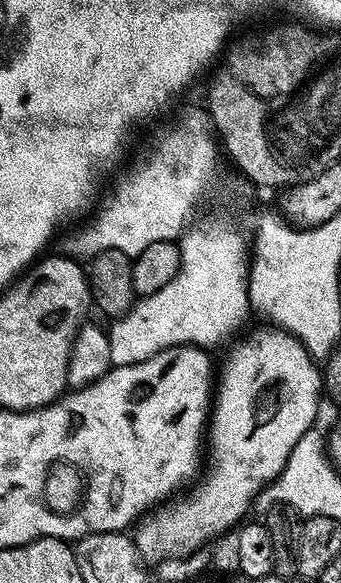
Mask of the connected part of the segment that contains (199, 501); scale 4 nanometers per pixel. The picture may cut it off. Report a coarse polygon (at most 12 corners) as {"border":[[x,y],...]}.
{"border":[[272,325],[220,364],[209,472],[136,524],[152,565],[236,528],[317,423],[323,375]]}

